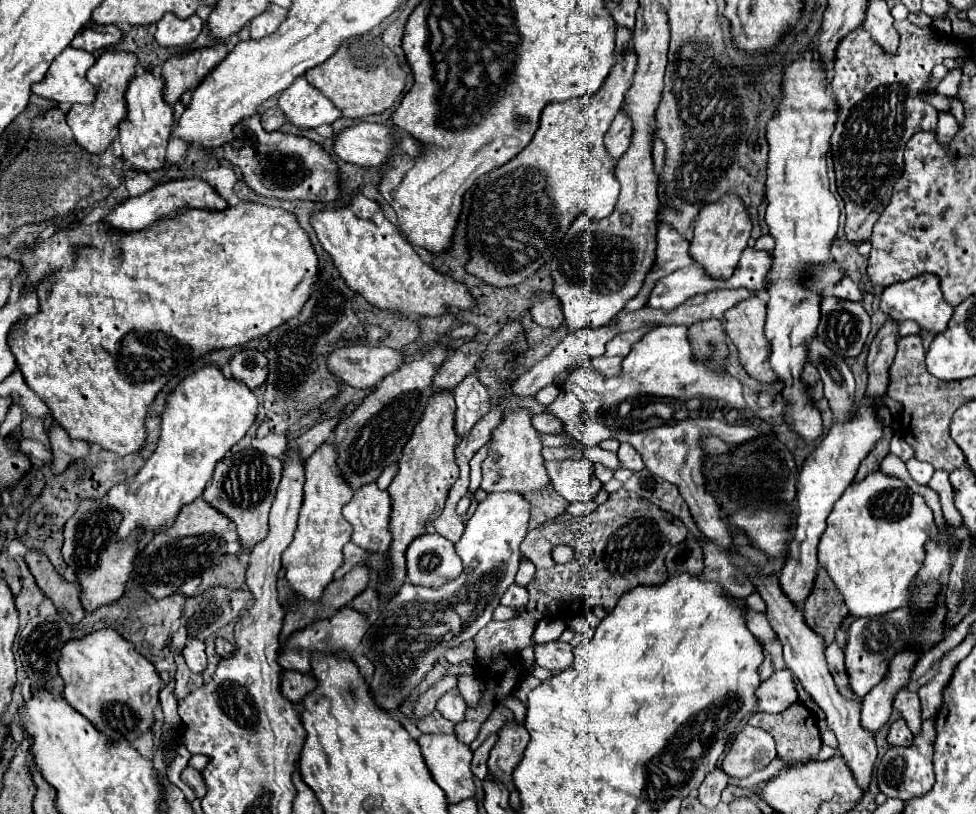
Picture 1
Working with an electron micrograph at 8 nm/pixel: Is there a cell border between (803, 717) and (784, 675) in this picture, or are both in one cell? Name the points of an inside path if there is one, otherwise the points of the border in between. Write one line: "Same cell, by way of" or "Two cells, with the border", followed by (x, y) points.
Two cells, with the border (755, 711), (779, 713), (783, 712), (783, 710), (786, 710), (788, 707), (791, 707), (791, 704), (795, 704), (795, 702), (800, 701)

